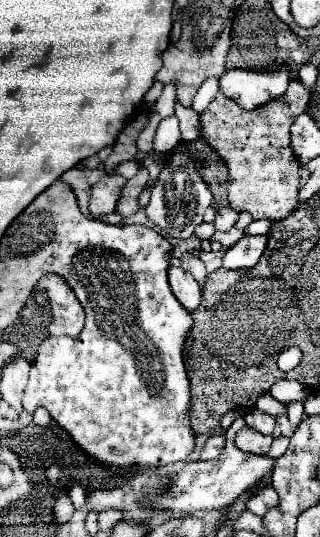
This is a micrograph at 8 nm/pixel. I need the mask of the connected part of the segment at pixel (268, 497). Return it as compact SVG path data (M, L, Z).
M270 484L264 486L264 490L258 490L258 494L254 494L248 502L246 502L246 508L258 516L264 516L272 506L278 504L278 496L276 492L272 490Z

